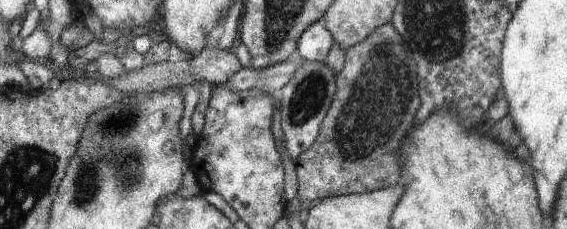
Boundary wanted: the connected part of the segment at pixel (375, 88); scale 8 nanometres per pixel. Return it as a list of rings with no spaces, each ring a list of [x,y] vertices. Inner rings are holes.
[[[391,23],[381,25],[362,43],[346,49],[344,69],[337,75],[334,101],[320,124],[320,133],[314,145],[304,150],[295,163],[300,200],[310,202],[341,195],[360,195],[396,187],[396,183],[400,183],[398,153],[392,151],[400,151],[400,143],[412,127],[414,113],[420,107],[416,67],[410,47]]]

